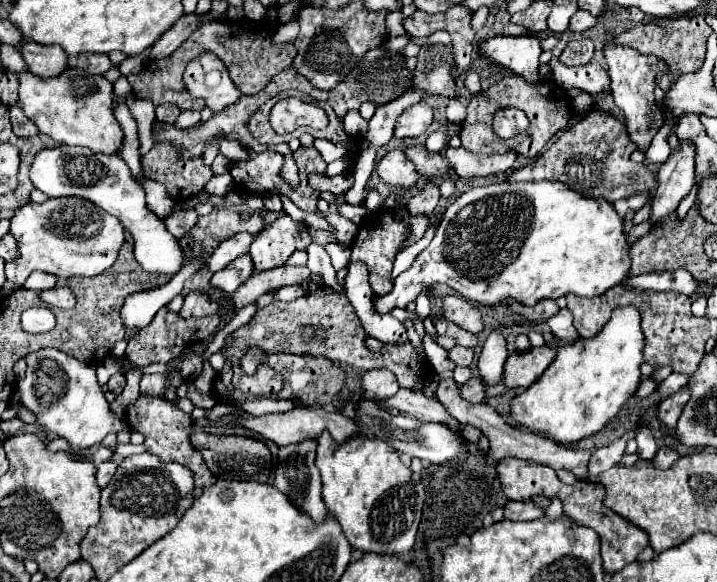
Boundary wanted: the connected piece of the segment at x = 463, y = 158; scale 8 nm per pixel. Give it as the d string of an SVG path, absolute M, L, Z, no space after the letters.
M447 148L445 158L453 166L459 178L477 178L477 176L489 176L489 174L503 174L507 172L513 162L517 160L515 152L509 154L471 154L465 148Z

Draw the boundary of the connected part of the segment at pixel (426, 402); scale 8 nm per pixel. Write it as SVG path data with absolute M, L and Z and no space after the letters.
M401 388L395 396L385 400L383 406L387 410L389 408L399 408L401 412L415 416L417 420L439 422L439 424L447 424L449 428L455 428L457 432L461 430L461 422L455 420L453 416L447 416L447 410L443 408L443 404L439 404L433 398L427 398L421 390L419 392L411 392L409 388Z

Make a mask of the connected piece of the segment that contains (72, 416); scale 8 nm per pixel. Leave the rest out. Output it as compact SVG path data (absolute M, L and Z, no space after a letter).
M55 348L31 352L25 360L27 374L19 380L19 402L35 414L37 426L41 426L49 436L65 438L71 448L91 448L101 444L109 432L121 432L127 428L125 416L111 412L109 402L97 384L95 366Z

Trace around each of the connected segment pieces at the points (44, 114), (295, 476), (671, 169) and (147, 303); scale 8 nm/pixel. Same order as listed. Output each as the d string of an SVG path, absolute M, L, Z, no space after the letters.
M67 66L59 76L39 78L31 72L19 76L19 106L23 114L47 136L69 146L87 146L93 152L113 154L121 150L123 130L113 116L113 84L83 68Z
M305 440L299 444L289 444L279 448L281 464L275 472L275 488L283 492L291 500L291 504L297 506L303 514L307 514L315 524L321 524L327 516L327 510L321 500L321 478L319 470L315 468L315 448L317 448L315 440Z
M679 142L677 150L661 164L657 184L649 216L653 228L663 220L663 216L671 216L679 202L691 192L695 184L695 144Z
M195 256L195 260L187 260L185 268L179 274L175 274L169 284L149 290L149 292L131 294L121 308L121 318L125 320L127 334L131 328L147 326L151 322L151 316L155 316L159 308L163 308L171 298L175 298L181 292L183 282L201 268L201 262L203 260L199 256Z

